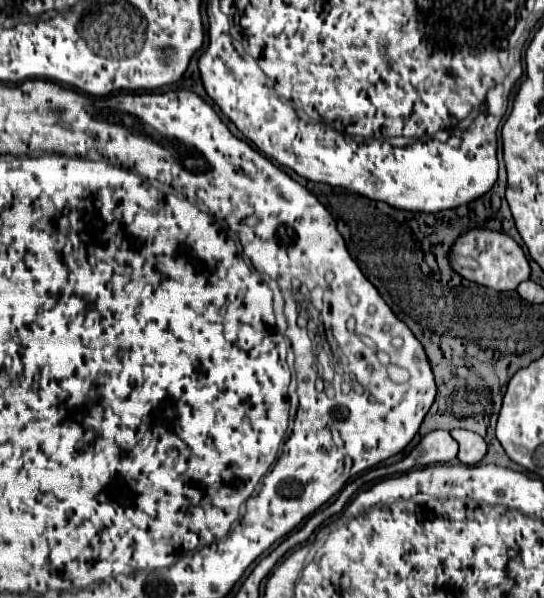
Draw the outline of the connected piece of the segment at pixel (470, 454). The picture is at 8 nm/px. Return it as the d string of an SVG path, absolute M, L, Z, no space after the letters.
M454 429L450 433L460 445L458 459L462 463L476 465L476 463L482 461L482 457L486 455L486 441L478 433L472 433L472 431L466 431L466 429Z

